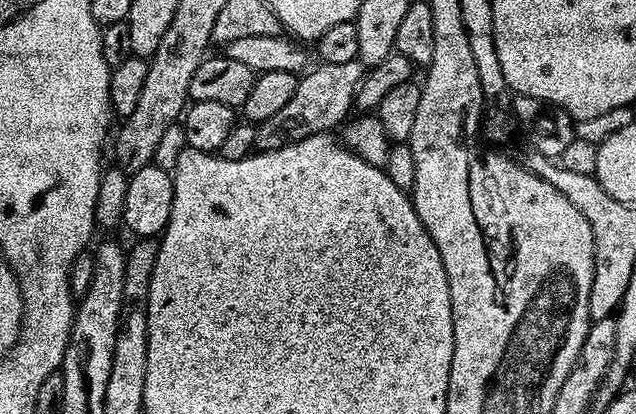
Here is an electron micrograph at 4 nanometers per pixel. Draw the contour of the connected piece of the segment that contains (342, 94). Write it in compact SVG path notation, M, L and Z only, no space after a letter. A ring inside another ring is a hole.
M354 59L338 65L320 62L318 66L302 72L298 76L297 89L293 89L293 98L273 117L269 117L269 121L258 124L256 152L281 149L310 135L334 132L352 114L351 106L356 106L355 95L361 90L365 78L363 64Z

